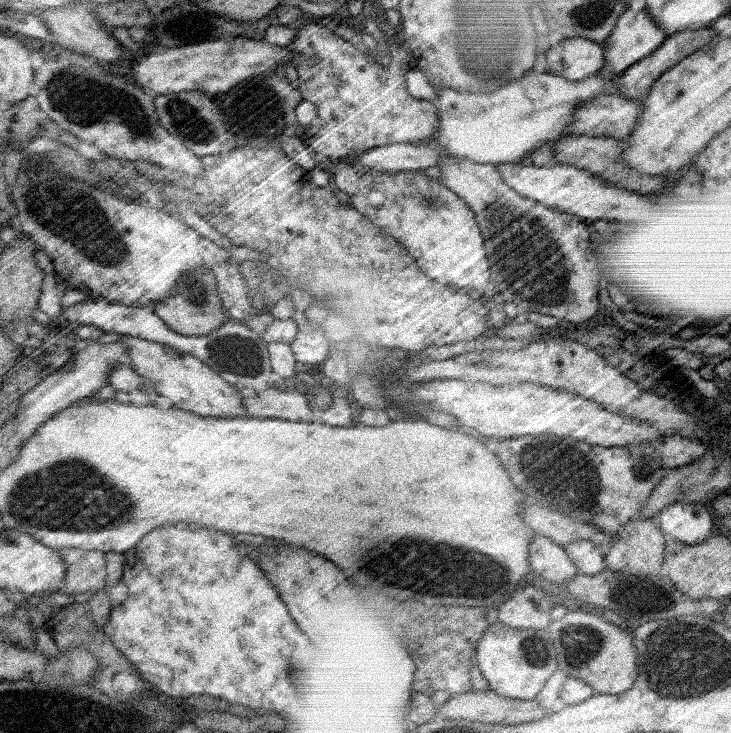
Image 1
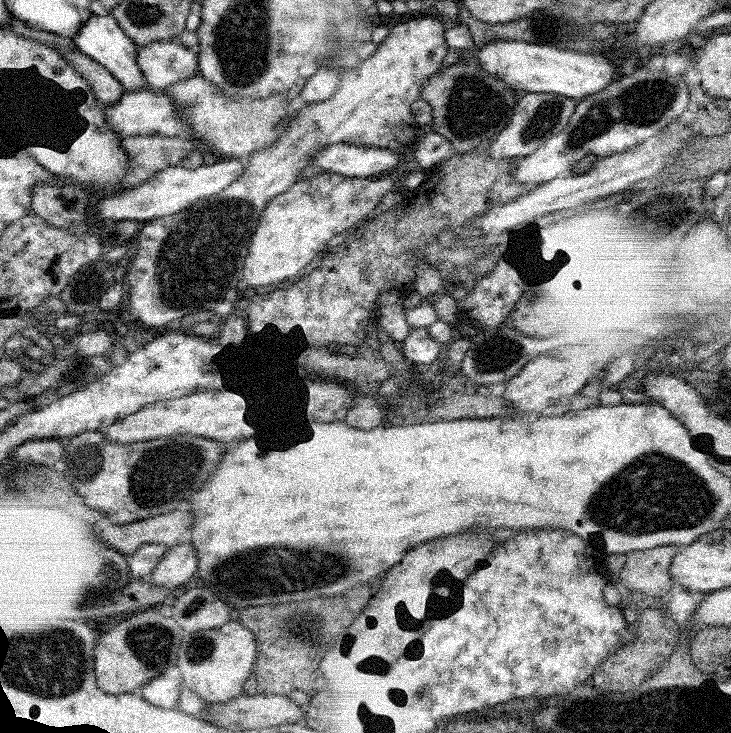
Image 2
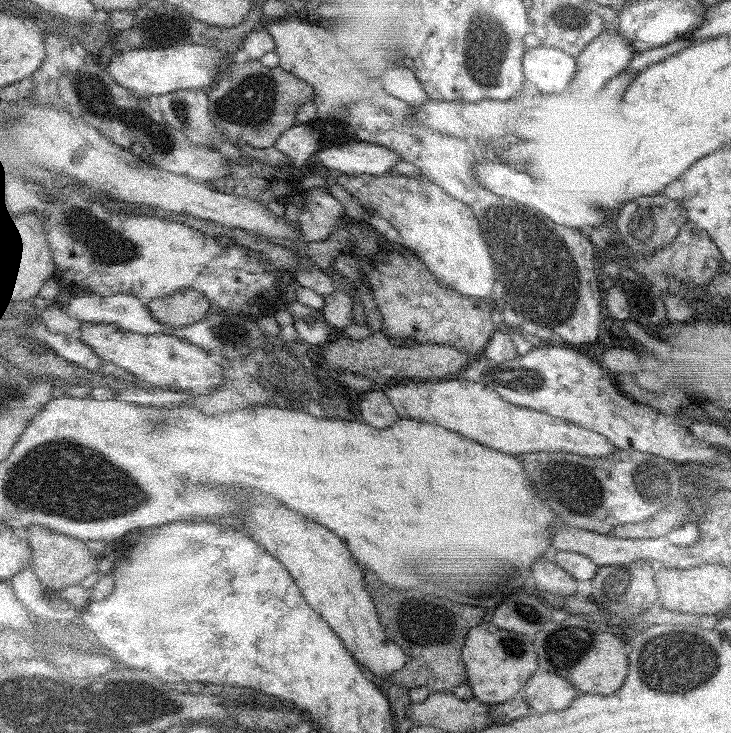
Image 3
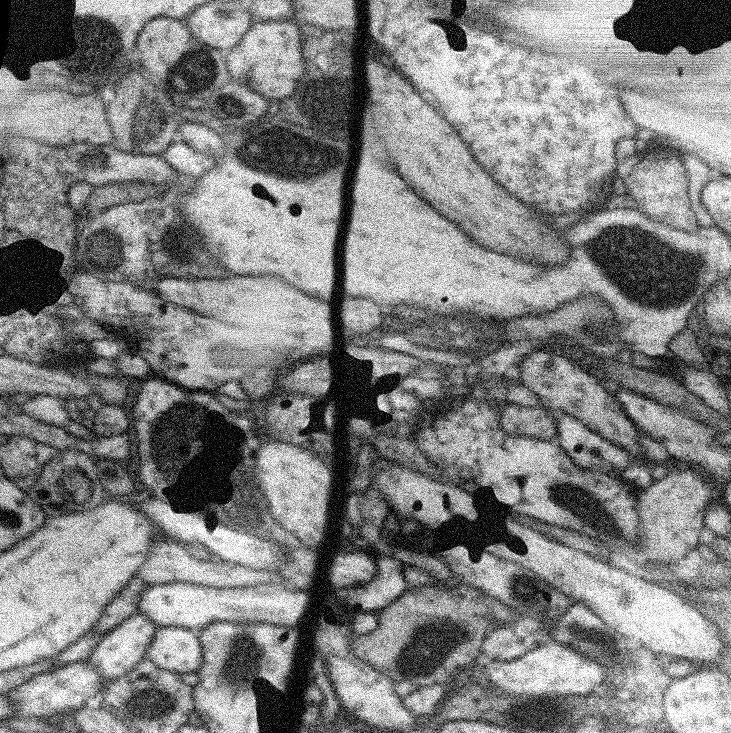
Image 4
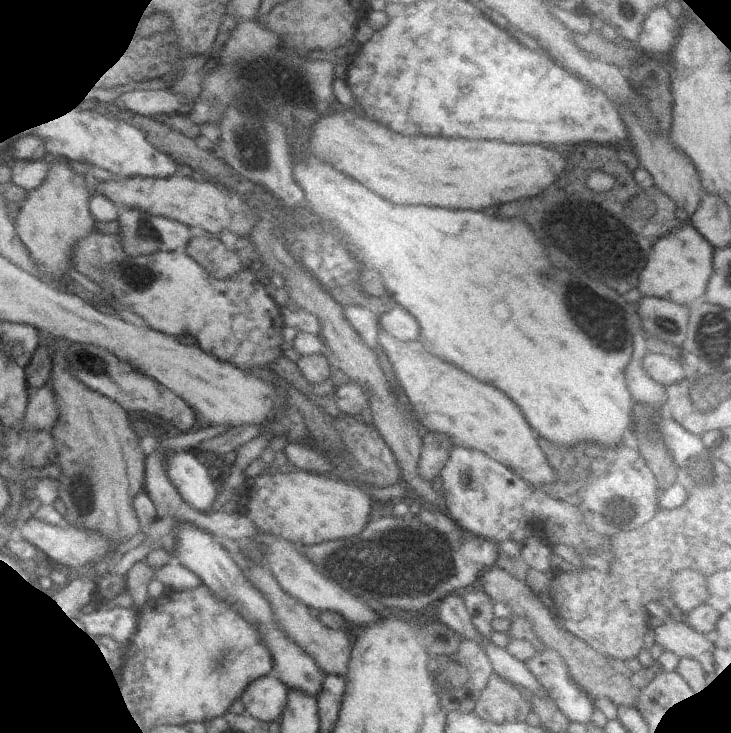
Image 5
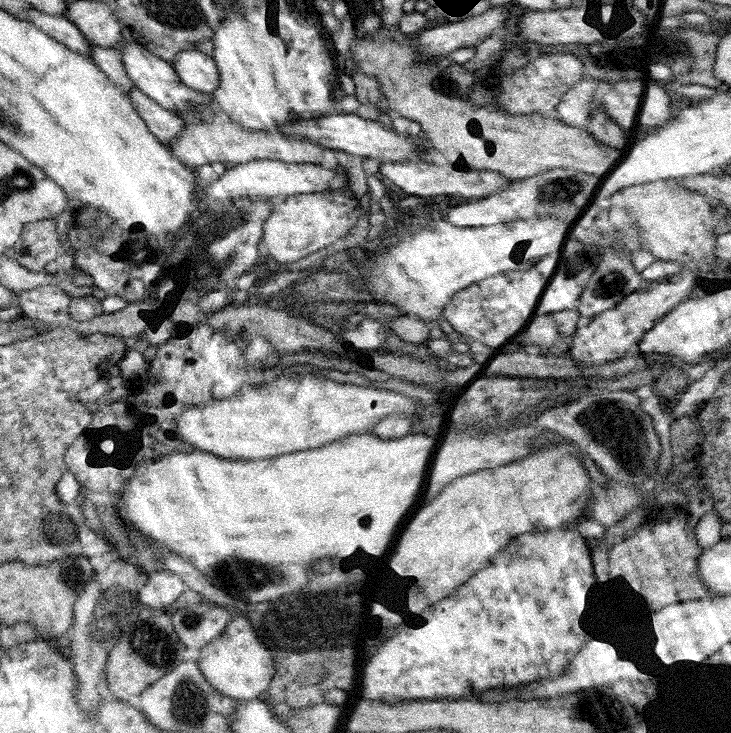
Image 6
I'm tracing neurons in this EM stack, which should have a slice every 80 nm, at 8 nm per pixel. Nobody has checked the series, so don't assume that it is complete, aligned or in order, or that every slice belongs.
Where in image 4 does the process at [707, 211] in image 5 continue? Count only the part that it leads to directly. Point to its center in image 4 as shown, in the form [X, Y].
[278, 6]

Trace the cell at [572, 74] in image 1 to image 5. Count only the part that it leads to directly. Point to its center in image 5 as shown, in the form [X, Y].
[265, 697]

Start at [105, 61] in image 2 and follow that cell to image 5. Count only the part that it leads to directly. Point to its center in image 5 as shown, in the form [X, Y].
[299, 726]

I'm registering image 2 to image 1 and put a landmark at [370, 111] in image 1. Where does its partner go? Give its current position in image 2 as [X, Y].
[360, 111]

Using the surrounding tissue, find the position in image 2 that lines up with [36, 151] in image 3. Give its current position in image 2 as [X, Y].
[697, 156]

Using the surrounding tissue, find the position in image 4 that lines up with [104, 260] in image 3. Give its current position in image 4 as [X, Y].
[595, 496]

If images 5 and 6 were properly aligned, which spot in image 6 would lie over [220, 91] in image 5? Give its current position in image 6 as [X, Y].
[664, 439]

